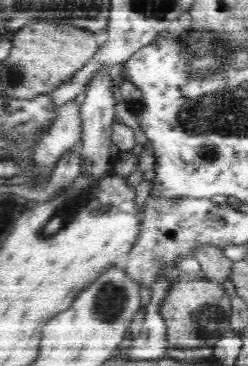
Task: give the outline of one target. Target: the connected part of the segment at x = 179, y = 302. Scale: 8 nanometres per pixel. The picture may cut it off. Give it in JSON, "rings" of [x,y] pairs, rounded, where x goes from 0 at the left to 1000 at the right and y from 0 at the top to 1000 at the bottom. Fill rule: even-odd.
{"rings":[[[746,760],[706,770],[649,825],[649,861],[669,885],[669,929],[690,948],[855,948],[923,896],[935,831],[923,801],[887,770],[831,760]]]}

